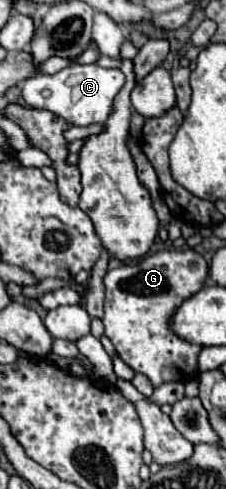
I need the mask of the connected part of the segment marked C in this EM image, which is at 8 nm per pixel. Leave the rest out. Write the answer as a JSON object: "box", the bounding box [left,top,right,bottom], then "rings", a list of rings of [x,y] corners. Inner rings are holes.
{"box":[21,63,125,127],"rings":[[[73,63],[53,75],[29,77],[23,83],[21,93],[25,93],[23,99],[29,107],[51,111],[53,115],[63,117],[71,125],[87,127],[93,123],[103,123],[107,119],[107,113],[111,113],[111,101],[115,99],[123,83],[125,75],[121,73],[121,69],[105,69],[99,67],[97,63],[91,65]]]}

